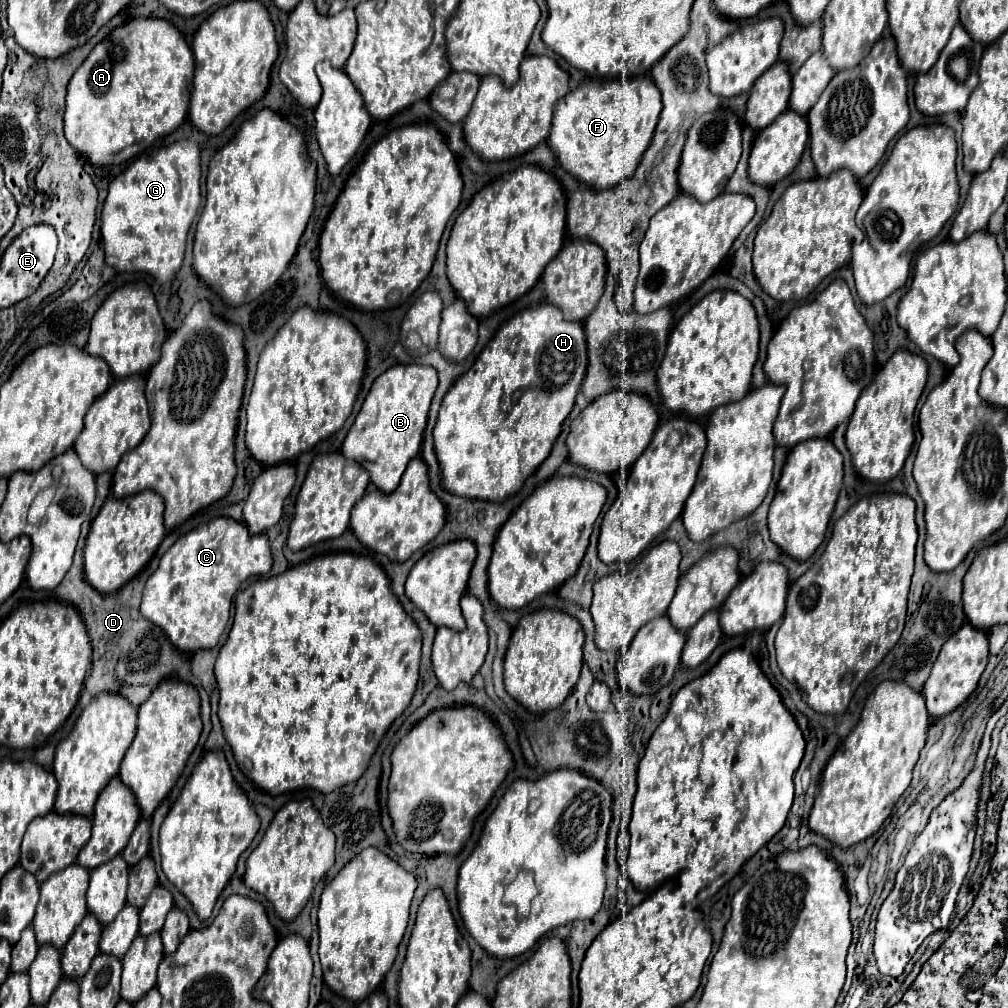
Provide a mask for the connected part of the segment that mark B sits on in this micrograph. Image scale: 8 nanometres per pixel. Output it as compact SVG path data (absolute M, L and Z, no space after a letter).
M396 364L376 378L362 410L344 438L342 454L368 470L372 484L390 494L398 488L406 464L420 454L422 432L428 420L428 408L438 386L438 374L432 366Z

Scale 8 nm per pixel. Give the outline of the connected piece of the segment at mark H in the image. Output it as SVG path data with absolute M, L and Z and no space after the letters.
M552 304L518 312L500 326L474 366L446 392L434 426L434 450L440 462L440 486L464 498L504 502L548 458L562 422L570 414L586 374L586 336L580 322L564 320Z

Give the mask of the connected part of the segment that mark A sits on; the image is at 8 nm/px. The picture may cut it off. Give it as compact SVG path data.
M134 18L112 30L94 46L68 84L64 132L68 142L94 166L126 162L148 148L156 138L174 132L186 118L194 60L182 34L168 20Z

